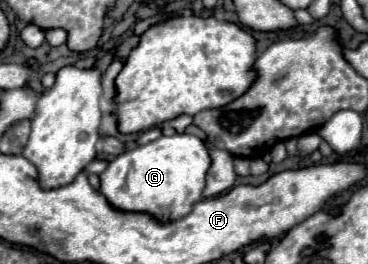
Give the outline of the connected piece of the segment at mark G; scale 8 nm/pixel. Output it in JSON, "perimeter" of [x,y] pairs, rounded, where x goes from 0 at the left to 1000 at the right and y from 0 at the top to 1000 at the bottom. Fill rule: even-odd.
{"perimeter":[[[508,504],[438,511],[399,549],[313,595],[274,655],[269,723],[302,777],[318,777],[318,792],[416,807],[432,837],[476,837],[481,822],[503,822],[546,754],[568,633],[568,564],[541,519]]]}

